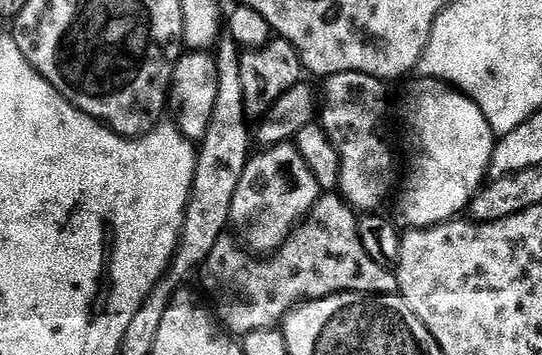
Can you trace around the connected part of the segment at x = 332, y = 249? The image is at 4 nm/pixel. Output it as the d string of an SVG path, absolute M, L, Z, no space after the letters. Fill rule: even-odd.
M340 194L322 195L313 211L285 239L284 246L264 258L250 254L232 235L226 234L219 242L215 242L215 250L207 254L206 260L209 262L209 268L200 268L199 272L213 272L213 268L217 268L217 272L225 272L225 276L199 276L200 287L205 292L213 288L208 299L215 309L216 319L230 333L241 338L251 330L278 327L291 309L306 300L334 296L336 292L385 294L391 288L390 269L375 262L371 254L363 250L358 213L350 208Z

